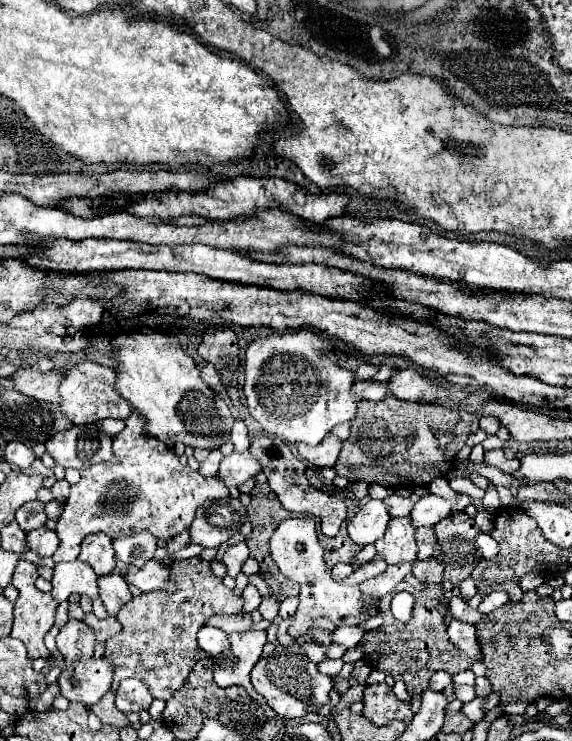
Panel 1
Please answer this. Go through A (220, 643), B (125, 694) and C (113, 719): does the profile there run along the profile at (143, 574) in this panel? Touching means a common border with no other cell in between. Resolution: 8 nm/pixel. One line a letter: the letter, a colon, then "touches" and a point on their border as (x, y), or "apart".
A: apart
B: apart
C: touches (163, 590)

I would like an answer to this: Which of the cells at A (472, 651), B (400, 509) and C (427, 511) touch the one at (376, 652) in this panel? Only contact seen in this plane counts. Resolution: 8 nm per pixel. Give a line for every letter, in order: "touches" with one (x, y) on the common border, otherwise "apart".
A: touches (457, 647)
B: apart
C: apart

